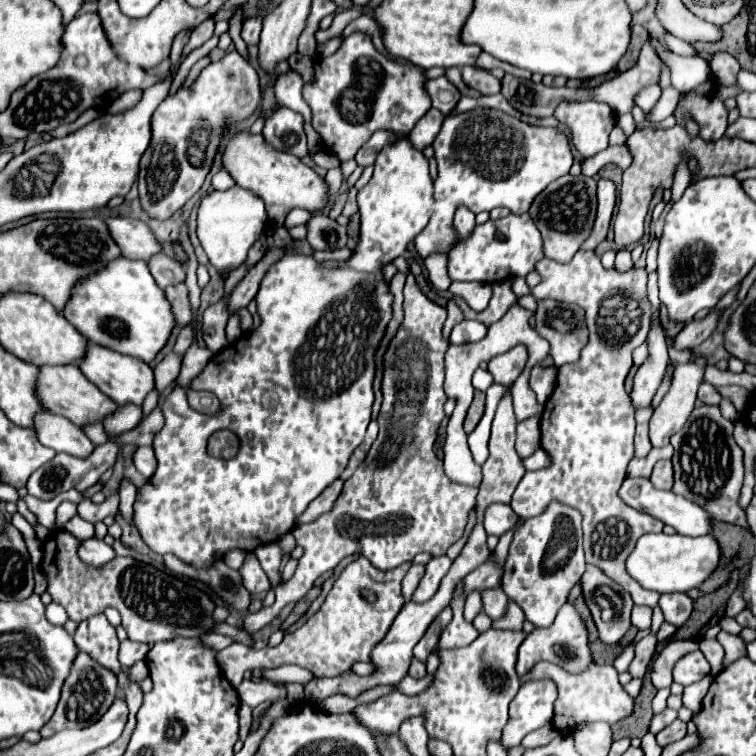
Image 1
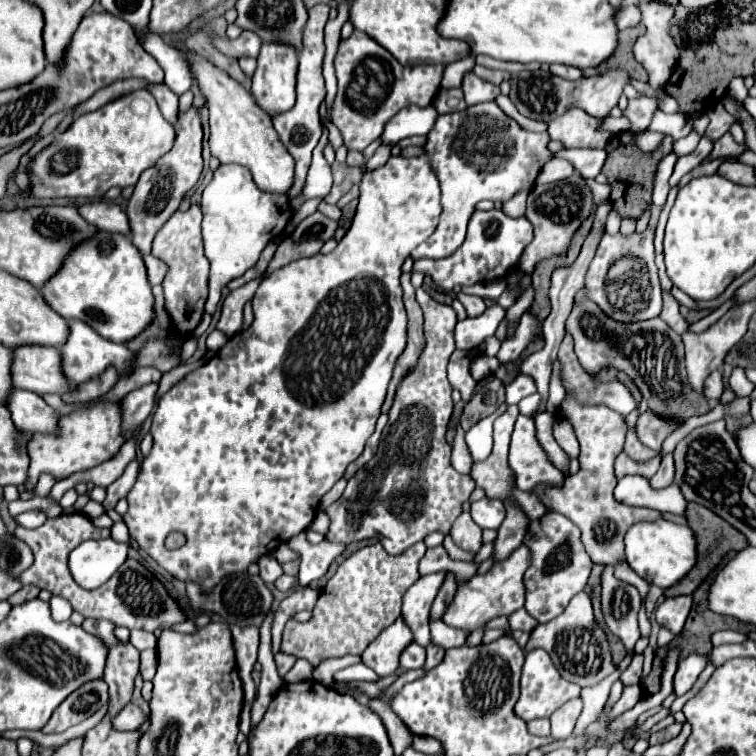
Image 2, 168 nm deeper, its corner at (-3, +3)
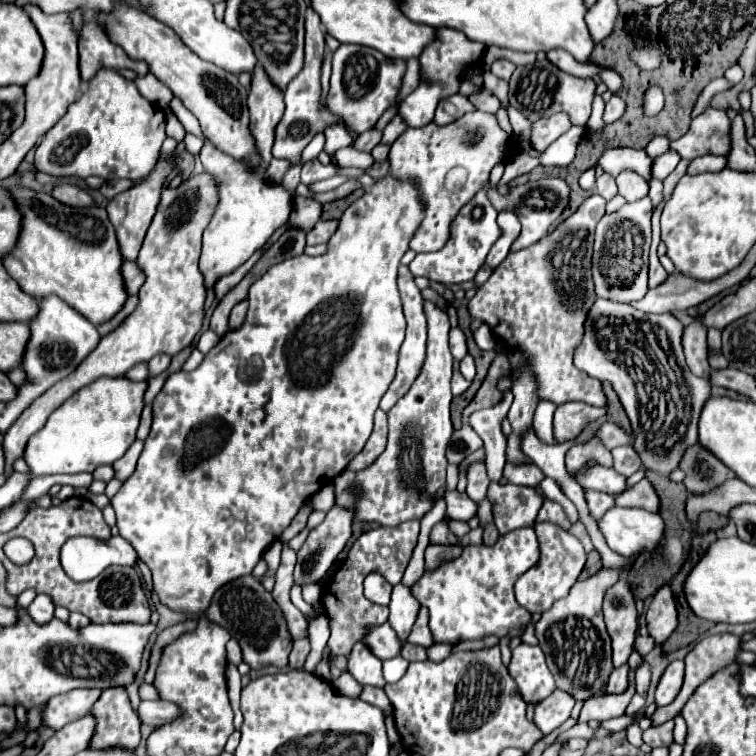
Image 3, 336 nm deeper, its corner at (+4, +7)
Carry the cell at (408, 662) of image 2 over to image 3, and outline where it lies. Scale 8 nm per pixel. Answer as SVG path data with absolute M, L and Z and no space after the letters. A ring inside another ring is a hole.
M386 622L384 626L378 626L376 630L372 630L368 634L368 638L364 638L364 642L368 642L374 650L374 654L380 660L390 660L400 656L404 642L400 642L400 638L396 636L396 632L390 628L390 624Z

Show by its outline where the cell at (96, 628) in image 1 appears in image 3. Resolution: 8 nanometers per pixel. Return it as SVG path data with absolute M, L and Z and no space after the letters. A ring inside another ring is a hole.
M112 686L94 702L90 714L96 720L96 730L90 740L92 750L128 748L140 744L140 720L130 706L124 686Z

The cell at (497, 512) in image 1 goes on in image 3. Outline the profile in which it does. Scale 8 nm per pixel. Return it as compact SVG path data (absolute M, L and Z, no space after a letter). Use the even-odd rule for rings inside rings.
M458 490L446 492L444 498L446 498L446 504L448 504L448 512L446 514L452 520L464 520L464 522L468 522L478 512L478 502L468 498L466 492L458 492Z

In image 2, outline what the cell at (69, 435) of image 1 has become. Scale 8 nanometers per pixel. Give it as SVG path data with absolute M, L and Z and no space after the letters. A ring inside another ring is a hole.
M15 390L7 398L7 410L11 412L13 424L25 432L55 432L57 416L41 396L27 390Z

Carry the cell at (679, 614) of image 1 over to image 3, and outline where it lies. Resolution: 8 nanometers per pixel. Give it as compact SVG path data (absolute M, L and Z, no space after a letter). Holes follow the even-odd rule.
M662 586L654 596L646 612L648 632L656 640L656 646L660 646L678 626L678 612L676 602L670 586Z

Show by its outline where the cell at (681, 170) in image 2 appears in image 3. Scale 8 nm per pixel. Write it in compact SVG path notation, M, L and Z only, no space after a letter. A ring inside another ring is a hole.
M668 150L662 156L654 158L654 166L652 166L652 176L658 180L664 180L680 162L680 154L676 154L676 150Z

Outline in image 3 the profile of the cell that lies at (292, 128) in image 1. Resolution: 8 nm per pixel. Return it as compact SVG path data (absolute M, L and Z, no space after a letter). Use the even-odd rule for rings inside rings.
M308 6L308 10L306 10L306 60L304 60L304 68L286 86L286 92L284 92L286 112L276 126L276 136L274 136L276 140L272 146L274 158L282 158L282 160L290 162L290 168L282 178L282 186L290 196L296 196L296 188L300 184L302 150L308 146L308 142L314 138L316 132L322 132L328 124L340 120L334 114L328 114L328 110L320 112L320 66L322 66L324 52L326 52L326 44L324 44L324 30L320 26L320 16L312 10L312 6Z

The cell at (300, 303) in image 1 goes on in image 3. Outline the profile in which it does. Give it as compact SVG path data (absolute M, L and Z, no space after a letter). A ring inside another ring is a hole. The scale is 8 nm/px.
M386 174L384 178L376 180L362 198L358 198L346 208L336 232L328 240L328 250L324 254L300 254L296 258L272 266L250 286L250 308L244 324L238 330L226 332L220 342L204 356L204 362L196 370L174 372L164 382L162 390L152 402L152 430L144 440L144 450L140 454L138 466L134 474L122 484L118 494L110 500L110 504L116 510L116 526L120 530L120 536L126 538L134 546L138 558L148 564L148 568L152 570L154 590L158 592L160 602L168 608L190 614L202 614L208 608L212 594L224 582L250 574L262 552L280 538L280 534L290 526L302 504L312 498L322 486L330 484L346 468L346 464L364 448L372 432L374 412L378 410L378 402L394 378L398 350L404 342L406 320L396 288L396 270L422 218L424 198L412 178L394 178L392 174Z

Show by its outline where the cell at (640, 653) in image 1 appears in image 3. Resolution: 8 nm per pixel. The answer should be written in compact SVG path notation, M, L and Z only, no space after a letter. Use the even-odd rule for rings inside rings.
M628 664L620 666L620 668L614 668L612 674L610 674L610 682L608 682L608 692L610 694L620 694L628 688Z

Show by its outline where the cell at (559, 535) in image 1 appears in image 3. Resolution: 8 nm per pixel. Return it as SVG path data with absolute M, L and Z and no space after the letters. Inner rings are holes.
M536 522L534 532L540 544L540 560L532 570L528 570L524 576L518 578L514 590L516 590L516 600L522 608L526 608L530 614L542 614L546 612L556 600L564 598L574 582L578 580L584 562L586 562L586 552L582 544L578 542L576 536L572 536L568 530L560 528L554 522Z

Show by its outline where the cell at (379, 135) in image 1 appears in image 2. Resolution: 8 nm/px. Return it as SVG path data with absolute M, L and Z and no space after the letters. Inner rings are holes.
M433 104L425 106L425 108L407 106L399 114L395 114L395 118L391 118L391 122L387 122L387 126L381 134L383 144L397 144L399 140L403 140L407 136L425 136L425 134L429 134L437 116L439 114L437 114Z

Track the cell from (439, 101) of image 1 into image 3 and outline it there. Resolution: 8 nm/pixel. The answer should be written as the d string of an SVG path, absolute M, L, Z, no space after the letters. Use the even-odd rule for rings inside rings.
M452 94L448 96L446 100L442 100L436 108L436 116L434 116L434 122L438 126L446 126L450 122L454 122L456 118L464 116L468 110L474 110L474 106L468 102L466 96L462 94Z

